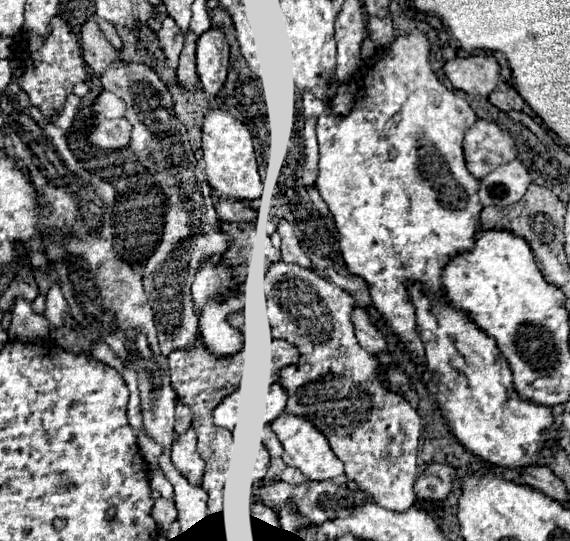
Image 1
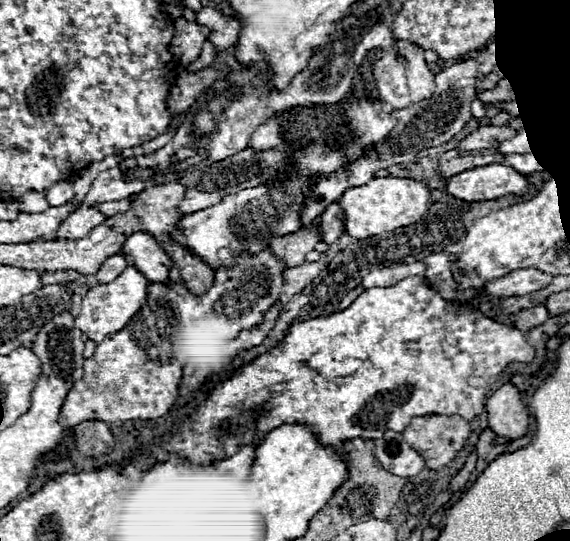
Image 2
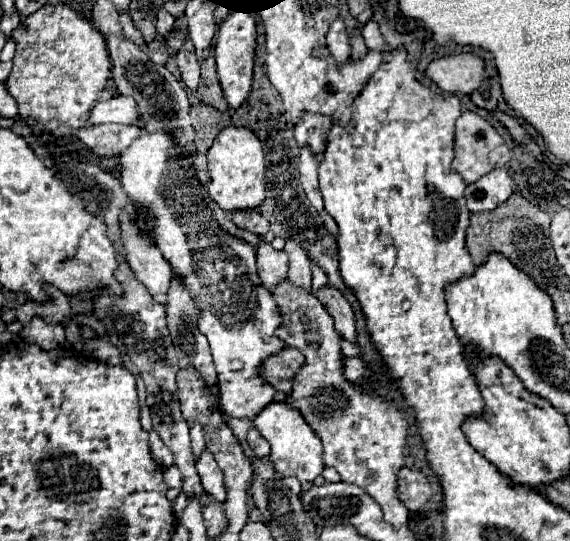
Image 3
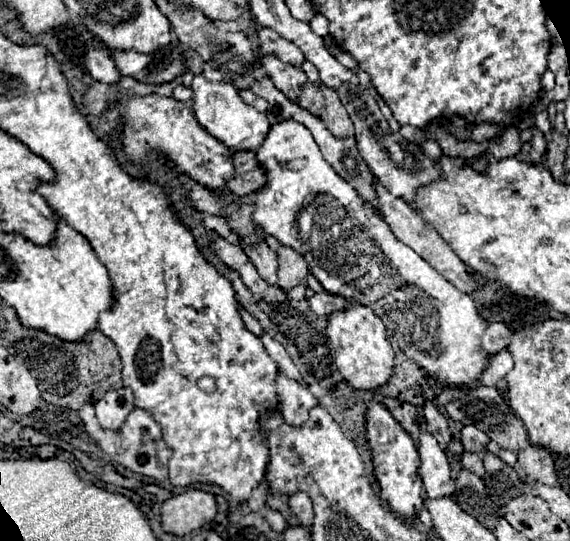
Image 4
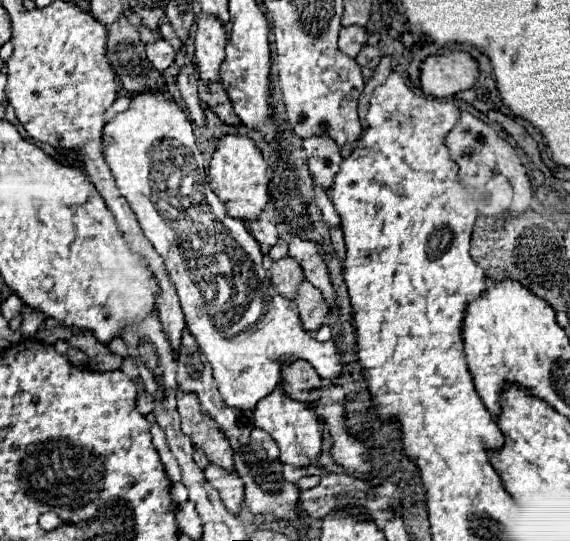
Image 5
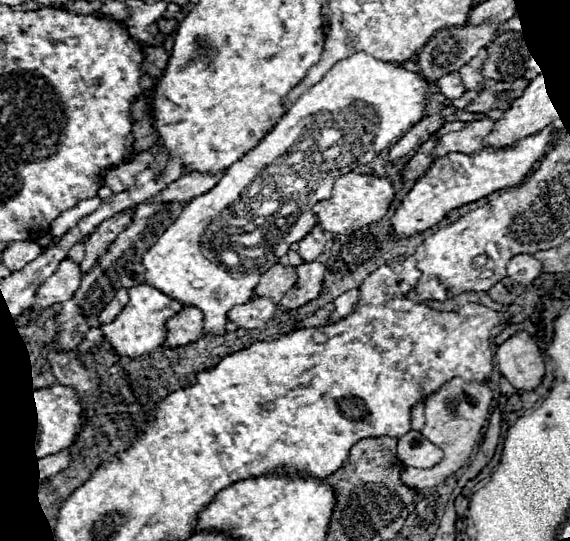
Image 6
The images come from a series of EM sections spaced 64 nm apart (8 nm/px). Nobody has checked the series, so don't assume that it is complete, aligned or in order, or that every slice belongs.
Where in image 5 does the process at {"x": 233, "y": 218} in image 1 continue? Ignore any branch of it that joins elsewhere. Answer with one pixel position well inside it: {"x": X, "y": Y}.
{"x": 265, "y": 233}

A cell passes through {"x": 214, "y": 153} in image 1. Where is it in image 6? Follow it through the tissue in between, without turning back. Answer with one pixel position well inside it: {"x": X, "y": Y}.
{"x": 357, "y": 201}

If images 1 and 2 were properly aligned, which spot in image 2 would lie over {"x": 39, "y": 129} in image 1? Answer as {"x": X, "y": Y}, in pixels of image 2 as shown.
{"x": 387, "y": 15}

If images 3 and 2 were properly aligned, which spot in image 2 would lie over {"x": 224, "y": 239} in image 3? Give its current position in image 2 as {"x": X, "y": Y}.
{"x": 306, "y": 205}

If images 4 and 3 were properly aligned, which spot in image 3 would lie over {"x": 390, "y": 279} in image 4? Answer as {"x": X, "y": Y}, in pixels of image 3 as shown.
{"x": 188, "y": 230}

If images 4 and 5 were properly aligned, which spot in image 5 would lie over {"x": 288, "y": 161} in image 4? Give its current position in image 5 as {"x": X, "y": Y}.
{"x": 248, "y": 374}

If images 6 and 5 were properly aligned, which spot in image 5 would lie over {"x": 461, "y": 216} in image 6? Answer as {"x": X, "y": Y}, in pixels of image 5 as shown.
{"x": 286, "y": 86}

